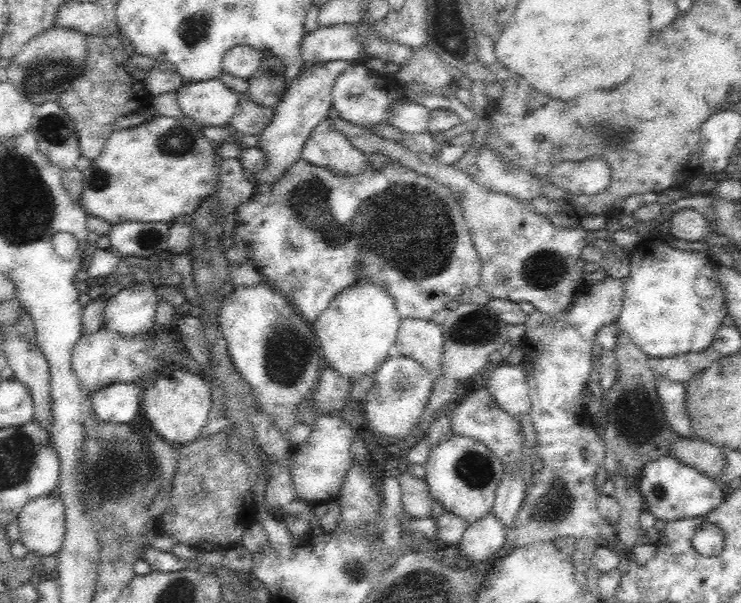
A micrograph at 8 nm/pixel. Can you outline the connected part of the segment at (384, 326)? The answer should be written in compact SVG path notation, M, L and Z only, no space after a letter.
M371 283L356 284L336 296L317 320L311 324L323 353L324 362L334 372L352 383L376 374L380 364L394 354L397 332L403 320L396 303L382 288Z

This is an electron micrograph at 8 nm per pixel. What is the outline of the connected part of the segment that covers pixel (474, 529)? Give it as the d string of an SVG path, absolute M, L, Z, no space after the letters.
M488 514L474 524L469 524L458 544L459 554L472 564L484 562L502 548L507 540L508 530Z

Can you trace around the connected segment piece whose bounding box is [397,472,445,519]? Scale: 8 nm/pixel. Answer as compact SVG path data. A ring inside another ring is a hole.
M409 472L397 477L401 486L402 506L412 518L437 519L445 510L430 494L425 479L410 475Z

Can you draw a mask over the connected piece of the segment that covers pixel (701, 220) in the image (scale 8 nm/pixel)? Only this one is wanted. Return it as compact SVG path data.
M692 208L669 211L670 232L688 242L698 242L704 239L708 232L714 232L714 226L699 212Z

